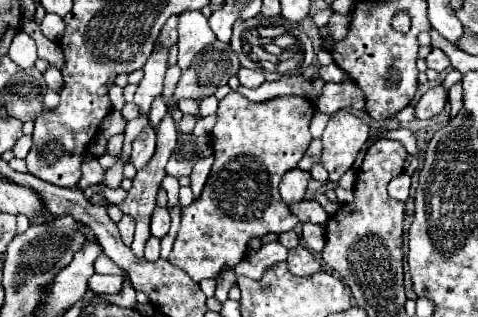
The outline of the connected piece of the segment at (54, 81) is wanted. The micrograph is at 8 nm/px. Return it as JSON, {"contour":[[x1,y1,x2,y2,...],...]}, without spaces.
{"contour":[[50,66,50,68,44,72,44,80,46,80,46,86,48,86,50,90,54,90,54,92,58,92,60,86,62,86,62,74,60,74,60,70,58,70,56,66]]}

